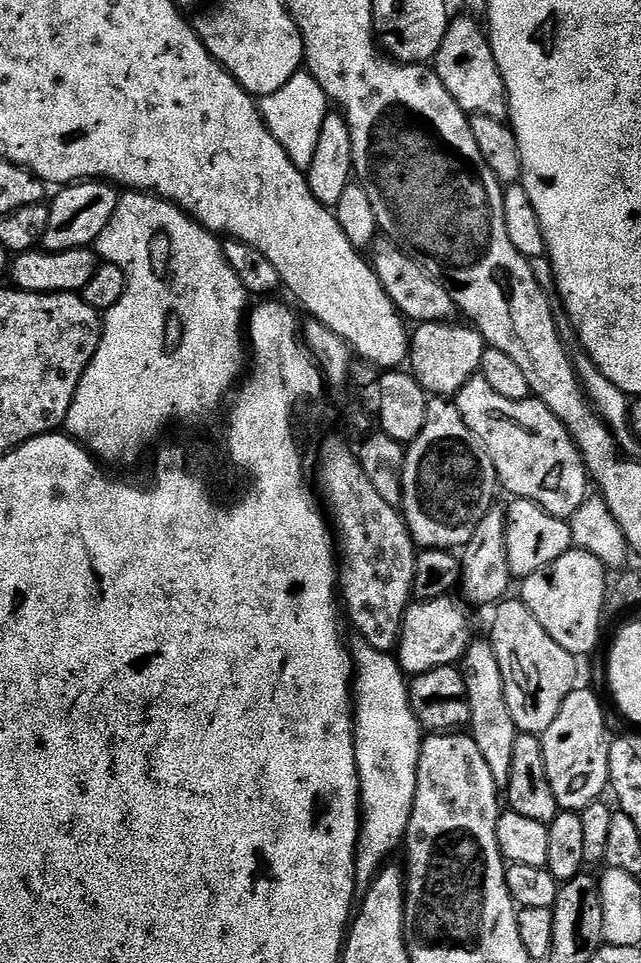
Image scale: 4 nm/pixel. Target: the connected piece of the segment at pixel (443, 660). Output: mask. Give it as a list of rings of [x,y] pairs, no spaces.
[[[451,595],[433,600],[421,600],[408,605],[404,626],[400,631],[398,659],[400,667],[409,677],[421,676],[447,664],[459,665],[474,639],[472,620],[468,617],[469,605],[463,599],[452,600]]]

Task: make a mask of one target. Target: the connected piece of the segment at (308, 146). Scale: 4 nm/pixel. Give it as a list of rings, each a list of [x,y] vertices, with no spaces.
[[[304,70],[290,78],[290,82],[282,86],[282,90],[265,96],[262,100],[265,124],[292,159],[292,165],[301,170],[307,170],[310,162],[314,162],[314,150],[318,150],[318,136],[322,134],[322,124],[326,122],[329,111],[328,95],[322,90],[320,83]]]

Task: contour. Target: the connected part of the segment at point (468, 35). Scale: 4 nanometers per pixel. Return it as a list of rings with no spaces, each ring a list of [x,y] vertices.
[[[471,15],[449,19],[446,38],[434,57],[434,71],[442,78],[442,86],[450,90],[450,98],[472,116],[485,116],[495,120],[508,120],[508,95],[506,82],[494,62],[494,50],[487,31],[471,20]]]

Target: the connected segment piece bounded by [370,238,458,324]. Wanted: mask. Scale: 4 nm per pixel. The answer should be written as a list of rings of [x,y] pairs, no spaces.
[[[377,239],[370,249],[370,263],[378,274],[386,294],[394,302],[397,312],[404,317],[405,321],[429,324],[443,320],[451,321],[455,317],[452,315],[457,315],[456,303],[446,290],[446,286],[430,275],[417,260],[412,259],[407,252],[403,252],[391,240]]]

